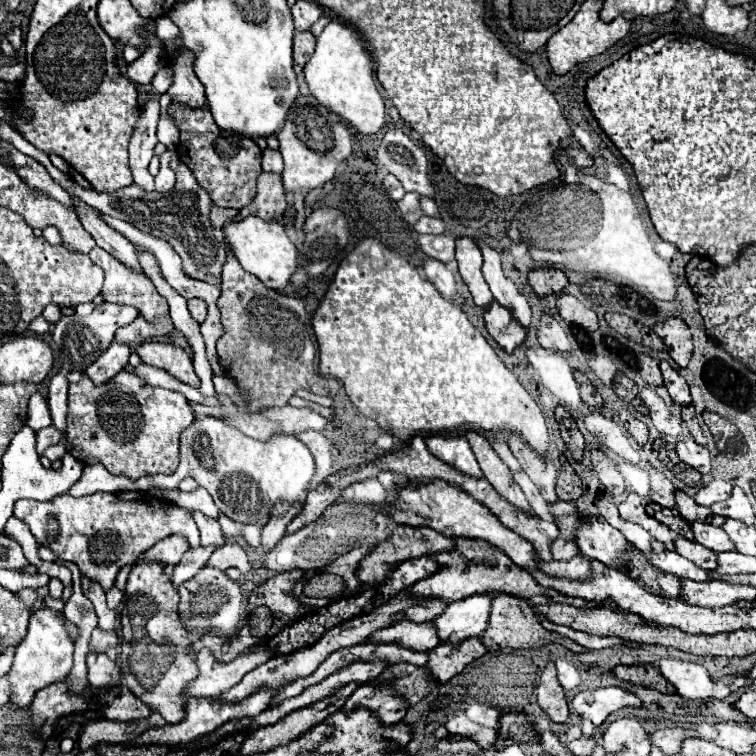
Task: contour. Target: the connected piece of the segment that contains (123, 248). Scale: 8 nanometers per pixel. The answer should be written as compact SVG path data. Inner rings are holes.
M84 202L78 204L78 218L80 218L82 226L86 228L86 232L90 232L90 236L96 240L96 244L100 248L104 248L108 254L112 254L116 260L120 260L128 268L134 268L134 272L142 272L134 246L122 234L118 234L116 230L106 226L96 216L96 212L92 212L92 208L86 206Z

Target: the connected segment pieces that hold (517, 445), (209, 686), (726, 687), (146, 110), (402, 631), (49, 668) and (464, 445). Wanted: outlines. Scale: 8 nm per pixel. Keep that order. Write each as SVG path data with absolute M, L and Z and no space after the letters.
M508 436L508 446L512 450L512 454L518 458L518 462L522 464L522 470L532 478L532 482L538 486L542 498L546 502L556 502L556 476L558 470L554 468L554 464L546 458L542 458L540 454L536 454L532 448L528 448L518 436Z
M258 646L256 650L250 650L246 654L240 654L228 664L216 662L212 652L200 650L196 654L196 666L198 666L198 676L188 684L184 690L186 698L214 698L232 688L242 680L244 674L248 674L252 668L268 662L272 658L272 652L264 646Z
M660 658L654 662L654 666L660 670L660 674L674 684L676 692L684 698L726 698L730 692L734 692L740 686L752 684L750 678L742 676L722 676L714 680L708 670L702 664L690 662L690 660L678 660L678 658Z
M152 96L148 104L142 108L142 114L136 122L134 136L130 140L130 168L134 184L138 184L146 192L154 192L154 178L148 172L148 162L154 154L154 146L158 144L156 138L156 124L158 124L158 96Z
M410 620L382 628L380 632L374 632L374 636L370 640L374 644L400 644L400 646L412 648L416 652L428 652L430 648L440 644L432 624L428 624L428 622L414 624Z
M52 608L36 610L30 616L28 634L22 640L22 644L16 648L14 662L6 674L6 678L10 682L10 692L12 692L12 696L10 696L12 706L26 708L26 706L30 706L30 702L38 690L64 680L72 668L72 652L74 652L74 642L68 638L64 622L58 616L58 612Z
M430 436L426 438L426 446L432 454L436 454L436 458L450 464L458 472L472 478L484 478L478 460L474 458L474 452L464 436Z

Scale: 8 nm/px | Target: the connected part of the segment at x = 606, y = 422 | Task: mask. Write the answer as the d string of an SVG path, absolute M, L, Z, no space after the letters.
M594 412L590 416L584 418L584 424L588 428L588 432L592 436L596 436L600 440L600 444L604 444L606 448L610 448L614 454L634 462L636 460L636 450L632 448L628 436L624 434L624 430L610 418L602 416L600 412Z

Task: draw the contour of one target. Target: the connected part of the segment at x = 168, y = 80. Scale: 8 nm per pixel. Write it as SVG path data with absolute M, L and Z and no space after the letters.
M164 66L156 72L156 76L152 80L152 88L154 88L156 94L166 94L170 84L172 84L172 70L168 66Z

